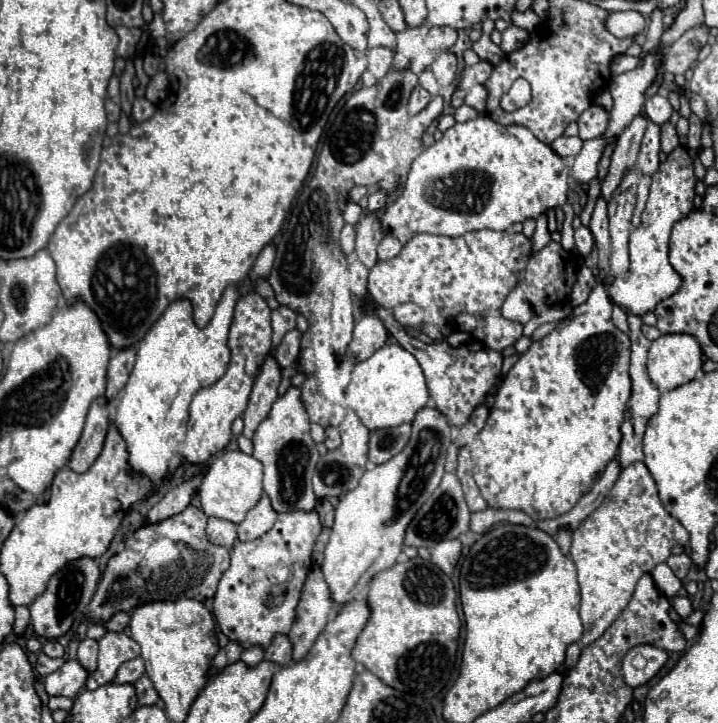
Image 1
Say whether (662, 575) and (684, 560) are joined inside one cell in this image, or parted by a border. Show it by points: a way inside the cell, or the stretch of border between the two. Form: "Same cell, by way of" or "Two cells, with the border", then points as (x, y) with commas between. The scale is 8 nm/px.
Two cells, with the border (666, 563), (673, 570), (673, 573), (676, 573), (676, 576), (680, 580), (685, 581)

